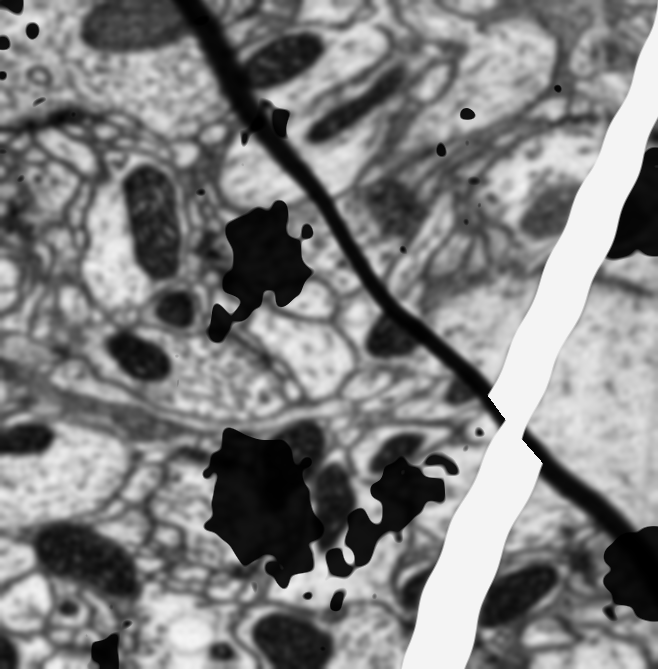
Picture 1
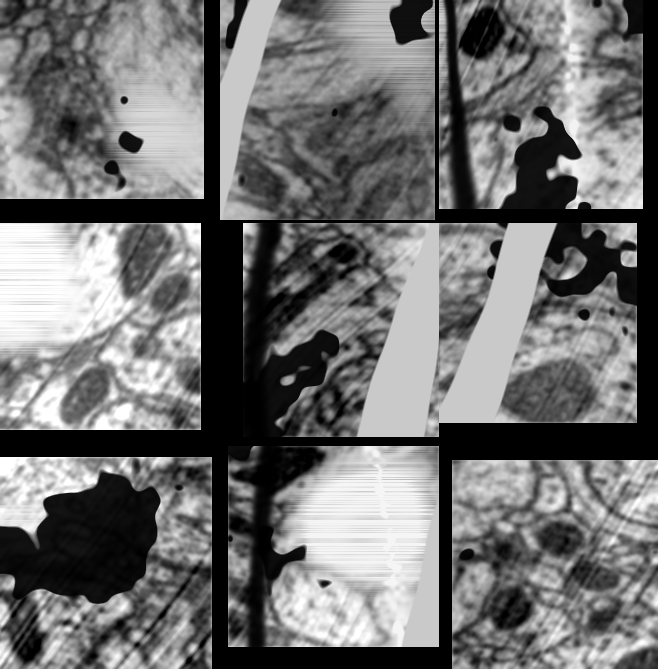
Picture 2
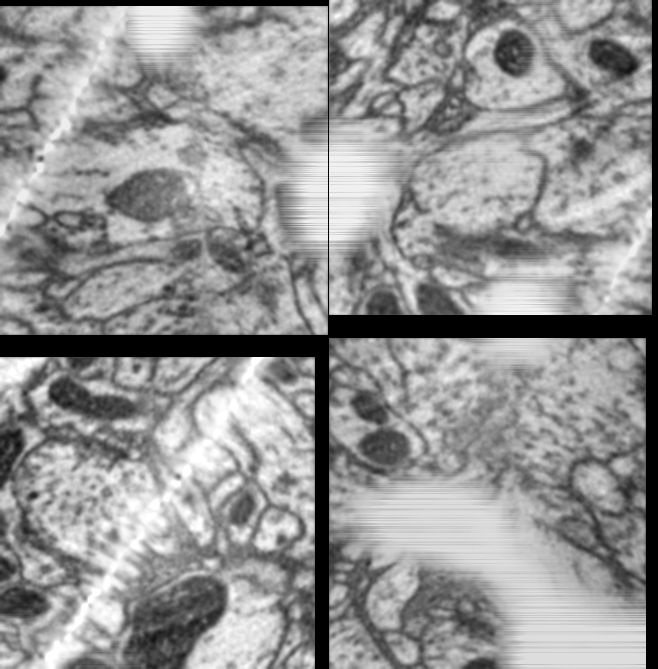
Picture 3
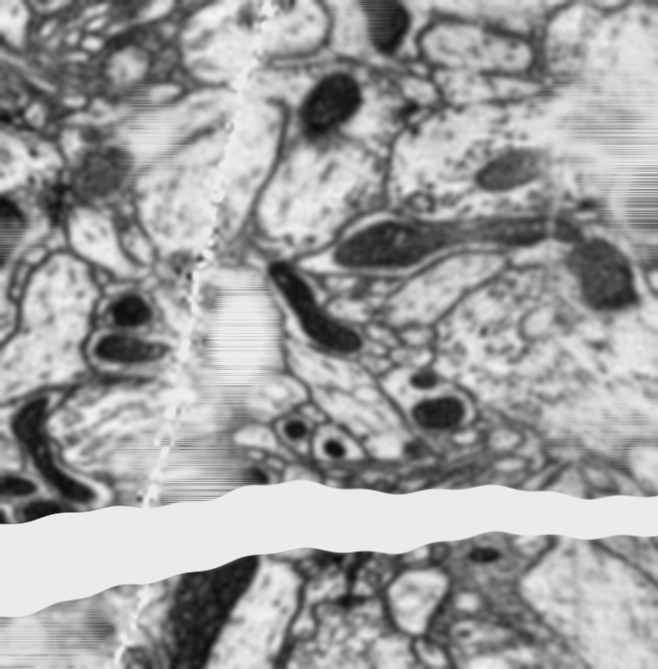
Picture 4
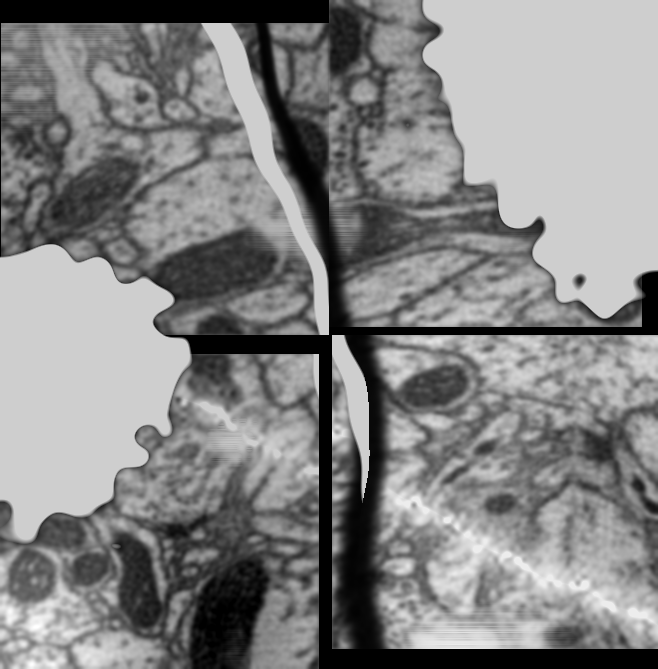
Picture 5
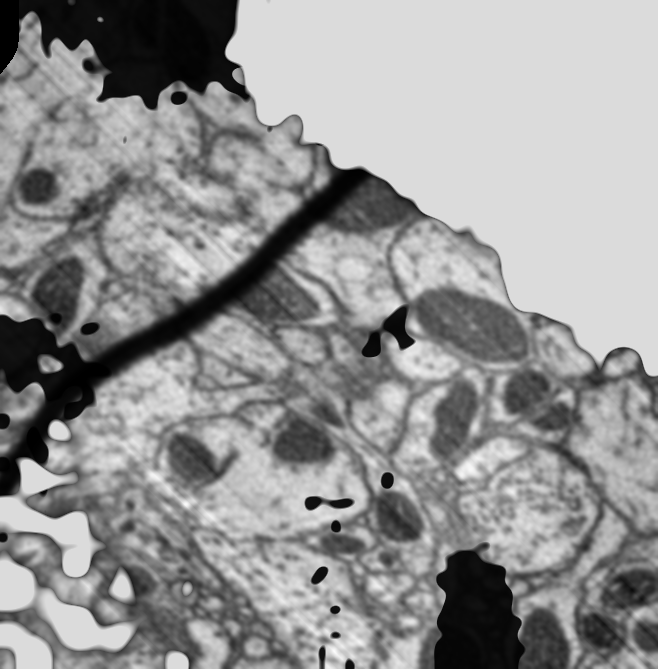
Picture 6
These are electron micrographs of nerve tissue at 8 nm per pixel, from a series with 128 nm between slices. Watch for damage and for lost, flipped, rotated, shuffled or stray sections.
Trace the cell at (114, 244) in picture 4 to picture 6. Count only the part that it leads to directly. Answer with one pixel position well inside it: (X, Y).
(571, 349)

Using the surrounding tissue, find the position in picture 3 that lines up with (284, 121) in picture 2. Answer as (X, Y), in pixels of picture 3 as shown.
(403, 346)

